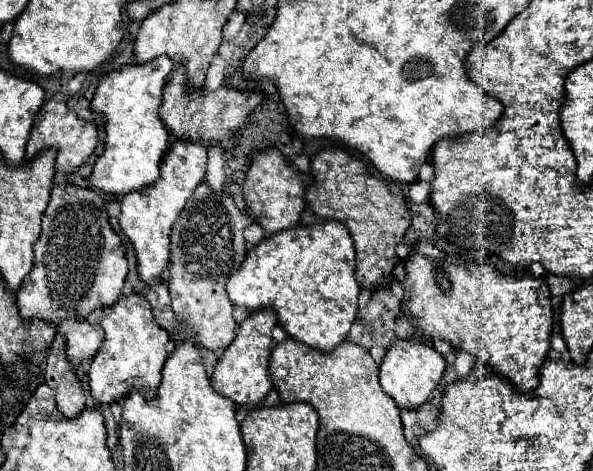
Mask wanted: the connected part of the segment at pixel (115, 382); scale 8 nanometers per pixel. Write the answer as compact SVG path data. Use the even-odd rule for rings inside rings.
M133 293L129 297L121 297L113 307L91 313L89 321L105 331L103 347L93 357L87 373L95 403L119 403L133 389L137 389L145 399L153 399L161 385L161 371L167 359L169 335L155 323L151 305L147 301L139 301L139 295Z

